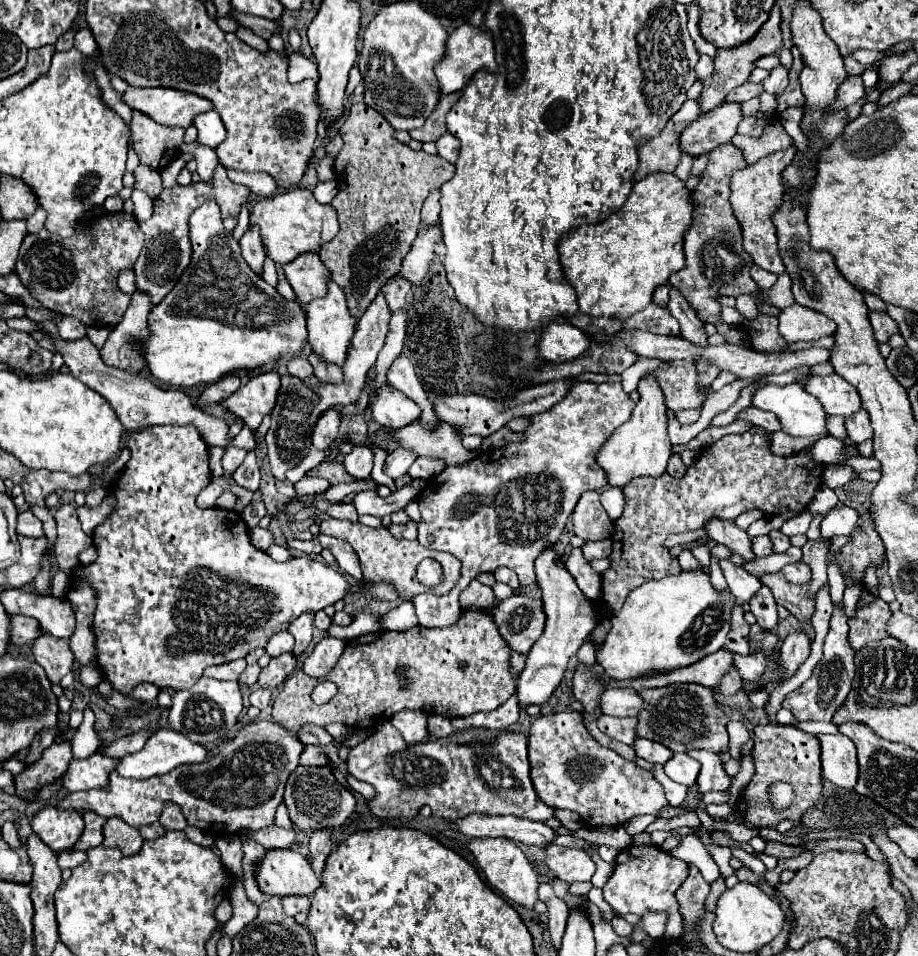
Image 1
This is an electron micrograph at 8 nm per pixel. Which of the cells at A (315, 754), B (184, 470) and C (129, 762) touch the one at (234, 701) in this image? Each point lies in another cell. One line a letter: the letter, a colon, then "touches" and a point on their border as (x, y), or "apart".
A: apart
B: touches (189, 687)
C: touches (189, 738)

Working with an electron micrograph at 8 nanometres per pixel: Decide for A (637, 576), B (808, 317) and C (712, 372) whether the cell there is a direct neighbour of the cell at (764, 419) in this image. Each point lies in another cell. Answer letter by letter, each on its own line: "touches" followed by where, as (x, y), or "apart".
A: touches (762, 428)
B: apart
C: apart

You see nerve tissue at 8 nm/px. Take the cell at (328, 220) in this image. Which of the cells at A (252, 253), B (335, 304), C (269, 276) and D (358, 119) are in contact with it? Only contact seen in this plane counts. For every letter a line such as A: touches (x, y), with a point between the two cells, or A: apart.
A: touches (260, 237)
B: apart
C: touches (271, 257)
D: touches (338, 227)

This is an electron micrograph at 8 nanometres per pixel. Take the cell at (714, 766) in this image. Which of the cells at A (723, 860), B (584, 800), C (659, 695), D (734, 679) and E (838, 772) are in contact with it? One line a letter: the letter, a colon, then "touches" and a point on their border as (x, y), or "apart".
A: apart
B: apart
C: touches (706, 750)
D: apart
E: apart

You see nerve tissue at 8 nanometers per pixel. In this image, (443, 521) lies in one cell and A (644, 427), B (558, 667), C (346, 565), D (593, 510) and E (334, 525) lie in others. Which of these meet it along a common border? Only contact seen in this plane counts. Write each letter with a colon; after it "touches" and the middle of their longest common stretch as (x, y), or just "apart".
A: touches (605, 442)
B: touches (536, 558)
C: apart
D: touches (579, 499)
E: touches (440, 551)

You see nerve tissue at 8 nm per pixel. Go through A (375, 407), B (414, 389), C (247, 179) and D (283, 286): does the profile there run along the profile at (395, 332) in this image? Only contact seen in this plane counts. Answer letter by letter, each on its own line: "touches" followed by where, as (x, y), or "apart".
A: touches (375, 378)
B: touches (391, 364)
C: apart
D: apart

